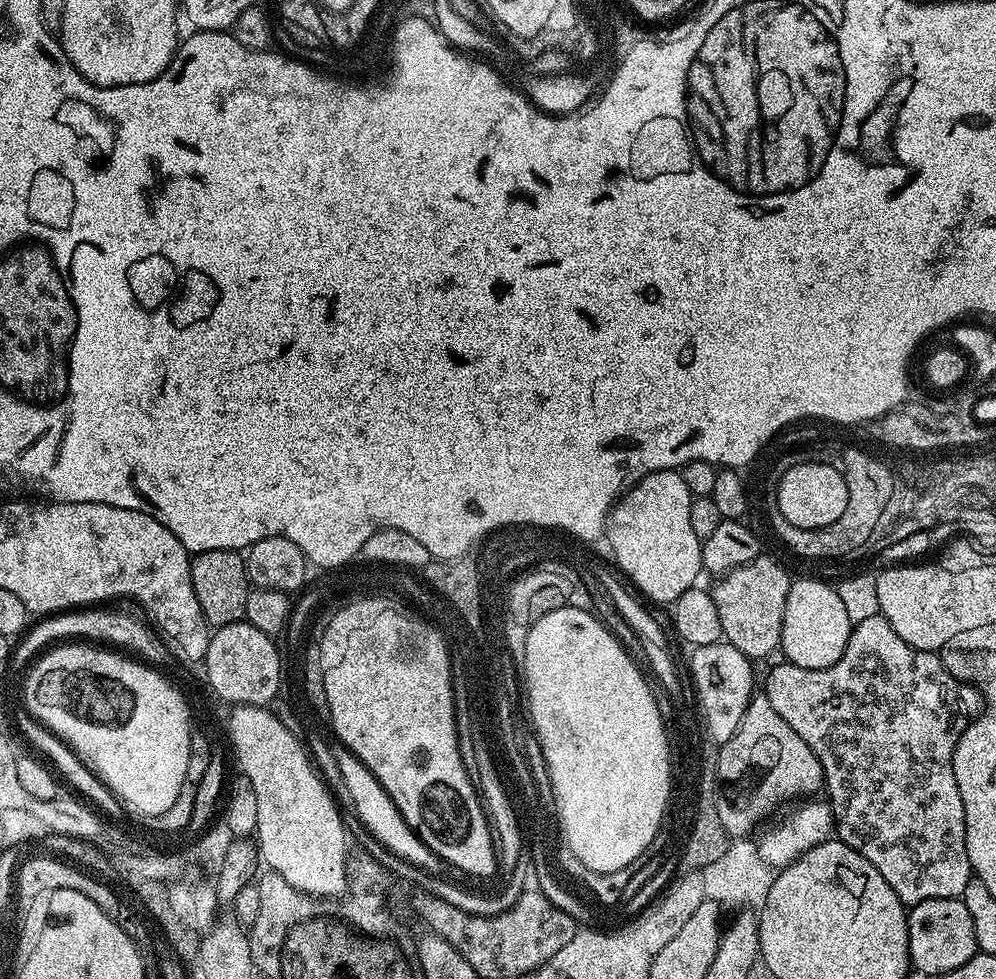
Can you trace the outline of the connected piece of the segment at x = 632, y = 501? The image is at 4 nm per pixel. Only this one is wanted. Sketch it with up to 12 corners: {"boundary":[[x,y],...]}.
{"boundary":[[679,471],[643,476],[611,517],[615,567],[653,605],[702,576]]}

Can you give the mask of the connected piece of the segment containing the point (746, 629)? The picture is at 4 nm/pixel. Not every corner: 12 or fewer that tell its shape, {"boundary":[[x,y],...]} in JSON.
{"boundary":[[767,554],[711,585],[723,639],[774,653],[793,577]]}

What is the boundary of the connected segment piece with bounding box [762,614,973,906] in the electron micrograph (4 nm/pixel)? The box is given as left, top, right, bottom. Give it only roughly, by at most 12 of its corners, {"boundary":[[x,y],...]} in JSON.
{"boundary":[[879,614],[762,694],[906,906],[963,897],[961,685]]}

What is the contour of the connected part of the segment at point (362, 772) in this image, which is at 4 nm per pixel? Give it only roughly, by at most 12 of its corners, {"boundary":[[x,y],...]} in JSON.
{"boundary":[[345,744],[332,752],[351,811],[393,854],[427,870],[436,853]]}

